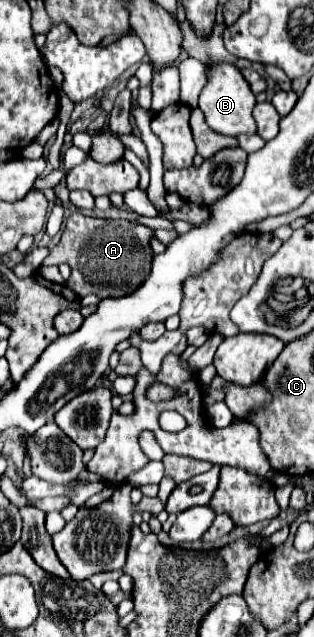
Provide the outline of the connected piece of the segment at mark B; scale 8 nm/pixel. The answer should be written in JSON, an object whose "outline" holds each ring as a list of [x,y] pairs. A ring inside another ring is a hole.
{"outline":[[[228,63],[222,65],[214,65],[208,71],[208,83],[200,93],[200,101],[198,107],[202,109],[206,123],[212,131],[228,135],[228,137],[238,137],[238,135],[254,135],[258,131],[256,121],[252,117],[252,109],[256,105],[256,97],[250,91],[246,79],[242,77],[242,73]]]}

